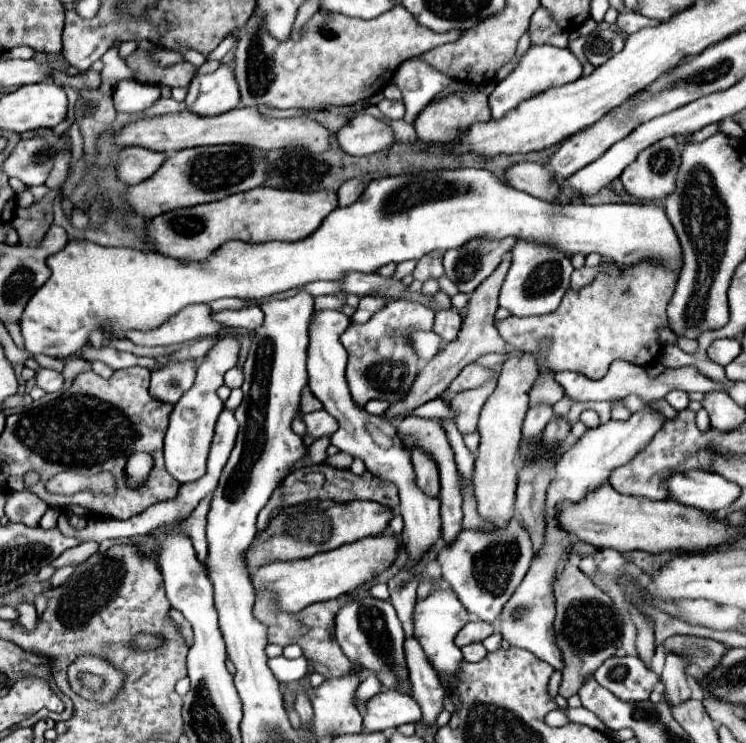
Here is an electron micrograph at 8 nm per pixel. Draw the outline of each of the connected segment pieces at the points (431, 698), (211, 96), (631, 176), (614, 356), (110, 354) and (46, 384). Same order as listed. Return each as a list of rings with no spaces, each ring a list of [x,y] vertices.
[[[415,639],[405,641],[405,655],[407,655],[411,691],[423,711],[423,721],[431,725],[437,719],[439,711],[443,709],[445,691],[439,683],[437,673],[429,667],[429,661],[425,659],[423,649]]]
[[[221,63],[213,73],[195,75],[187,97],[187,109],[199,115],[219,115],[239,105],[239,85],[231,65]]]
[[[667,137],[651,147],[647,147],[647,151],[643,151],[635,163],[631,163],[623,173],[621,173],[621,183],[623,189],[637,199],[639,203],[661,203],[665,197],[669,197],[671,193],[675,193],[677,187],[677,171],[681,165],[681,151],[679,145],[675,141],[675,137]]]
[[[653,263],[625,269],[619,279],[599,273],[587,289],[579,293],[569,289],[555,313],[541,317],[507,317],[495,321],[495,329],[513,349],[525,353],[537,351],[539,339],[549,337],[551,349],[547,353],[547,365],[551,371],[577,371],[589,379],[599,379],[617,359],[635,365],[653,365],[659,355],[657,327],[667,325],[665,307],[673,295],[677,275],[679,273],[663,271],[663,267],[655,267]]]
[[[89,346],[85,348],[82,357],[90,363],[93,363],[93,361],[102,361],[114,370],[137,365],[146,367],[149,370],[161,367],[154,358],[140,357],[128,352],[120,352],[111,347],[95,349],[94,347]]]
[[[39,369],[37,371],[37,385],[47,391],[47,393],[53,393],[53,391],[61,391],[63,387],[63,375],[59,371],[53,371],[53,369]]]

